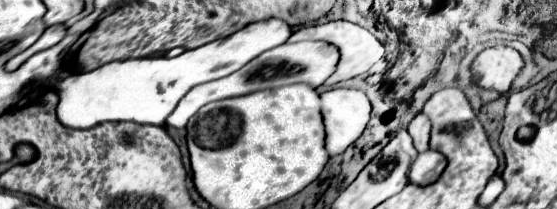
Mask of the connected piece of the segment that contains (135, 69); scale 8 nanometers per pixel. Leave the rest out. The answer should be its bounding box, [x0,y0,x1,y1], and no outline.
[28,19,292,129]

